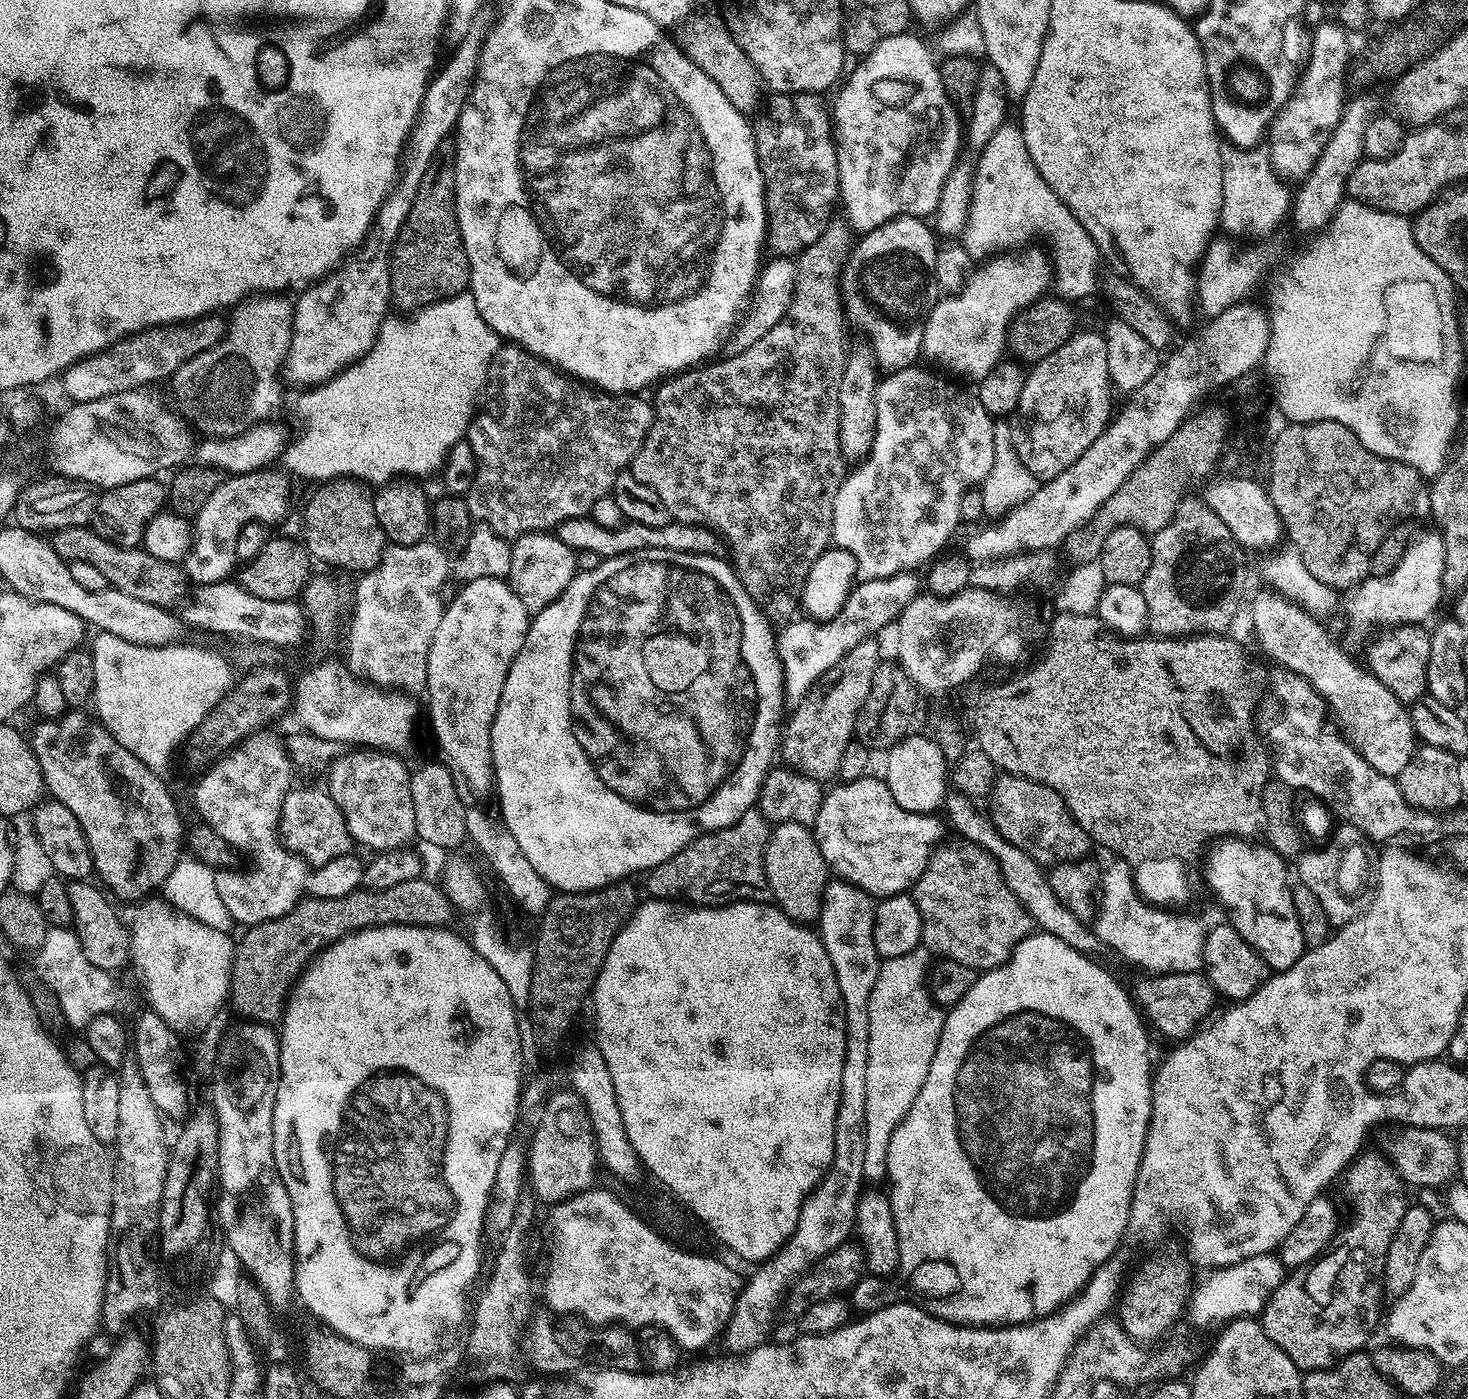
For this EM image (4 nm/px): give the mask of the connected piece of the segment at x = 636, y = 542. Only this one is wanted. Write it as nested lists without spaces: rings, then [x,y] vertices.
[[[579,516],[557,524],[554,534],[563,544],[570,546],[573,552],[591,550],[592,553],[599,554],[601,558],[625,556],[634,550],[646,550],[647,548],[674,550],[682,554],[694,554],[695,556],[711,556],[719,553],[721,551],[719,548],[722,548],[720,538],[709,531],[708,528],[701,527],[700,524],[670,522],[666,526],[642,526],[641,524],[625,522],[617,528],[607,528],[606,526],[598,526],[598,522],[594,522],[588,516]]]

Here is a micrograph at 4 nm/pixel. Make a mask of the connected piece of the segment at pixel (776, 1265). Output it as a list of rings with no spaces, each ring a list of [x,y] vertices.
[[[839,878],[829,879],[824,887],[824,901],[820,907],[818,935],[824,943],[826,954],[830,954],[830,962],[834,966],[834,974],[838,978],[838,990],[844,1003],[844,1021],[846,1022],[846,1058],[842,1064],[842,1086],[840,1087],[840,1102],[838,1118],[834,1124],[834,1158],[823,1179],[816,1185],[815,1191],[804,1200],[802,1210],[798,1214],[798,1226],[788,1241],[780,1247],[768,1260],[759,1265],[760,1268],[752,1277],[747,1277],[741,1287],[740,1296],[732,1311],[732,1317],[722,1329],[722,1341],[732,1352],[747,1354],[754,1348],[759,1348],[769,1339],[772,1327],[776,1324],[776,1315],[785,1303],[786,1297],[792,1291],[793,1284],[811,1272],[817,1262],[826,1258],[830,1250],[849,1243],[856,1231],[856,1211],[858,1202],[866,1188],[864,1167],[866,1166],[866,1066],[870,1062],[870,994],[874,990],[874,982],[878,982],[878,970],[882,957],[874,946],[874,918],[876,917],[877,901],[869,892],[864,892],[857,884]]]

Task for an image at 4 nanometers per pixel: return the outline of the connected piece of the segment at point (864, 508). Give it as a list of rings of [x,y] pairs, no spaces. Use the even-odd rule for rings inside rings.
[[[909,366],[906,368],[897,368],[889,371],[888,376],[879,381],[876,386],[876,429],[874,430],[874,436],[872,438],[872,447],[868,451],[868,455],[863,460],[859,461],[855,465],[856,468],[847,473],[842,482],[842,486],[838,490],[838,494],[834,498],[834,526],[832,527],[832,544],[838,548],[845,548],[850,554],[854,554],[854,562],[856,563],[856,575],[860,580],[877,580],[878,578],[886,578],[887,576],[893,576],[899,572],[910,572],[919,569],[919,564],[927,565],[929,562],[935,561],[937,557],[941,555],[940,552],[944,548],[944,543],[951,538],[956,532],[956,527],[961,527],[962,521],[958,514],[958,506],[962,503],[962,494],[966,494],[974,487],[983,485],[984,479],[990,474],[990,466],[994,466],[994,438],[996,437],[996,424],[994,423],[994,417],[986,410],[986,406],[982,406],[979,395],[973,394],[972,396],[968,392],[963,392],[960,388],[955,388],[948,380],[943,380],[940,376],[935,376],[932,372],[927,372],[926,369],[920,368],[921,366]]]

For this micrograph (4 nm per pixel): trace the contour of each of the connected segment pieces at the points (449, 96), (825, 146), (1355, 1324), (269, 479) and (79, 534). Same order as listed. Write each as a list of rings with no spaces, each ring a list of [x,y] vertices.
[[[469,38],[455,45],[452,57],[439,65],[438,71],[428,82],[420,113],[413,123],[412,134],[406,145],[406,155],[398,179],[384,204],[374,217],[366,239],[335,270],[322,280],[303,289],[295,297],[292,313],[292,345],[288,348],[286,376],[300,386],[315,386],[335,376],[341,368],[370,351],[385,316],[389,315],[392,287],[390,286],[390,262],[392,247],[400,233],[410,206],[414,206],[414,194],[418,194],[418,182],[438,150],[438,142],[453,135],[458,118],[464,109],[476,71],[480,65],[481,41]]]
[[[800,94],[795,97],[793,104],[788,104],[781,110],[777,116],[772,116],[769,120],[764,120],[755,129],[756,153],[760,159],[760,169],[764,175],[764,201],[768,210],[768,235],[766,244],[769,249],[772,248],[776,254],[796,254],[801,250],[808,248],[811,244],[823,234],[824,229],[828,227],[829,220],[833,219],[832,203],[837,203],[840,194],[840,179],[838,178],[838,158],[836,157],[836,141],[834,139],[834,125],[830,119],[826,108],[820,105],[821,97],[816,94]]]
[[[1376,1150],[1361,1151],[1347,1168],[1352,1174],[1350,1180],[1342,1180],[1350,1182],[1342,1184],[1342,1194],[1356,1217],[1349,1222],[1347,1228],[1341,1232],[1339,1229],[1334,1242],[1307,1265],[1302,1274],[1285,1275],[1284,1281],[1273,1290],[1272,1297],[1265,1302],[1262,1313],[1264,1333],[1284,1351],[1290,1362],[1294,1362],[1297,1368],[1304,1372],[1331,1368],[1352,1353],[1361,1351],[1365,1347],[1364,1343],[1371,1338],[1372,1331],[1375,1328],[1377,1331],[1382,1320],[1382,1309],[1385,1307],[1384,1300],[1386,1301],[1384,1290],[1386,1250],[1390,1246],[1390,1238],[1394,1238],[1394,1230],[1398,1230],[1398,1222],[1402,1222],[1402,1214],[1406,1214],[1410,1203],[1406,1185],[1396,1173],[1396,1167],[1392,1164],[1386,1166],[1382,1158],[1376,1158]]]
[[[260,469],[244,475],[225,477],[217,492],[206,498],[205,505],[193,517],[192,547],[184,559],[184,568],[186,566],[191,583],[198,586],[223,583],[229,577],[227,575],[232,570],[235,571],[238,560],[235,555],[236,540],[243,527],[254,521],[273,526],[287,517],[286,478],[283,475],[278,476],[273,470]]]
[[[87,525],[60,528],[51,535],[50,543],[52,549],[68,563],[80,561],[97,567],[102,576],[106,578],[109,587],[122,591],[122,594],[160,607],[172,605],[174,584],[178,578],[178,571],[180,572],[179,567],[154,557],[143,547],[130,548],[116,545],[112,541],[100,537],[94,529]]]

